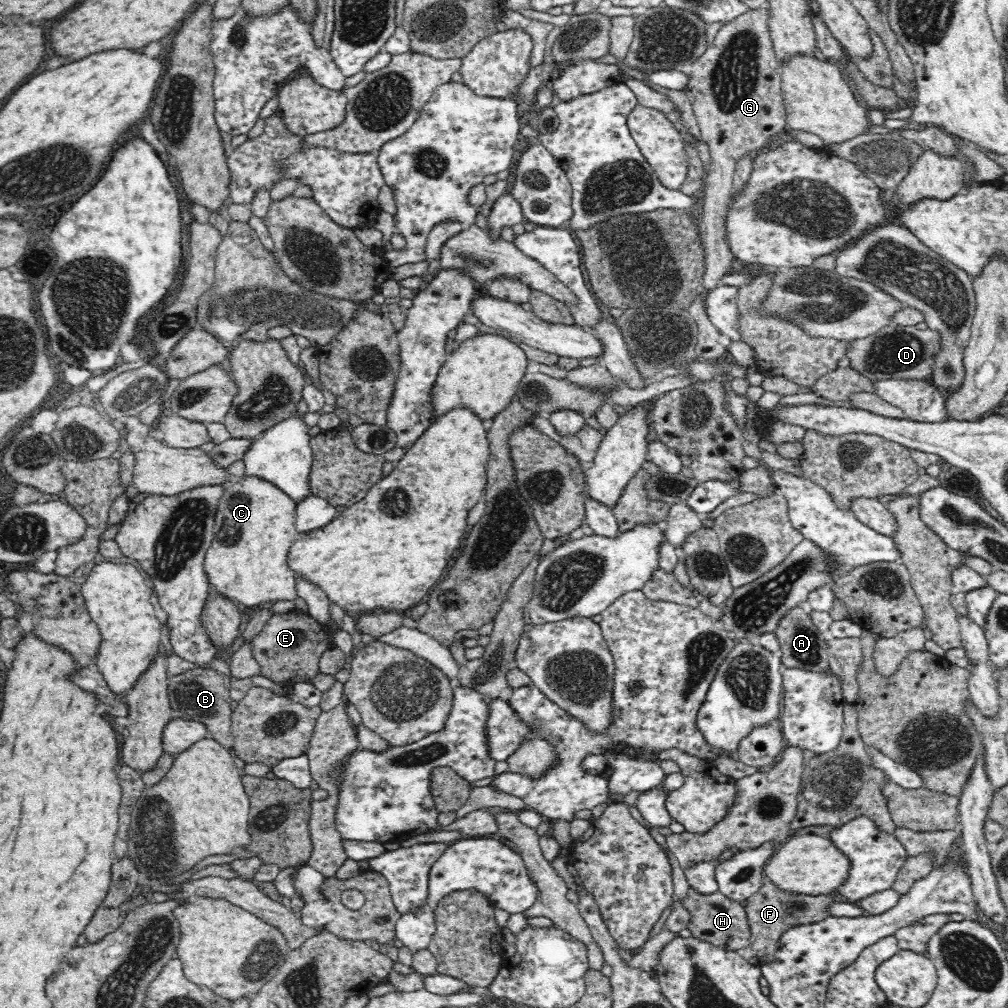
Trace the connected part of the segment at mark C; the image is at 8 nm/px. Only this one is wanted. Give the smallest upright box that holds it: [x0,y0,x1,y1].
[204,475,299,609]

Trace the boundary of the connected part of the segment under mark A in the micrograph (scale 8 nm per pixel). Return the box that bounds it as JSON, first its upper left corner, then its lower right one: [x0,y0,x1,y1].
[774,607,830,671]

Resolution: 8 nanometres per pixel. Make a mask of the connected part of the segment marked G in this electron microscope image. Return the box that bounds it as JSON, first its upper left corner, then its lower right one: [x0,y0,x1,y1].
[685,6,787,290]

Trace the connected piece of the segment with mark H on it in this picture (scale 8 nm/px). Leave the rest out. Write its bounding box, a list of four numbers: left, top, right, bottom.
[683,888,750,952]

